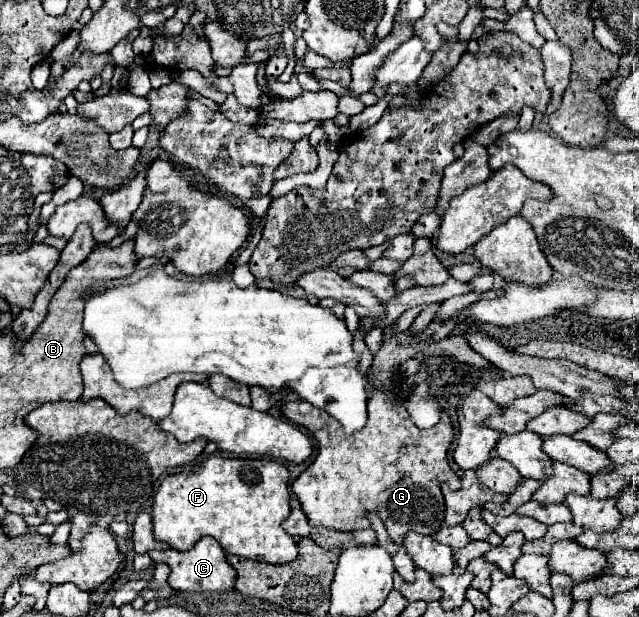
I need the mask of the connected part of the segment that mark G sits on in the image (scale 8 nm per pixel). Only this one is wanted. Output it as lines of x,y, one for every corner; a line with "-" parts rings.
396,385
392,389
368,389
368,421
352,435
346,435
334,417
312,407
308,401
282,403
282,415
312,433
318,445
316,459
292,483
292,491
310,525
336,531
366,529
370,523
364,513
374,511
396,543
402,543
402,535
408,531
432,535
442,527
444,497
440,483
460,489
460,477
448,465
454,429
444,409
438,425
418,429
410,419
404,405
406,399
400,397
400,391

